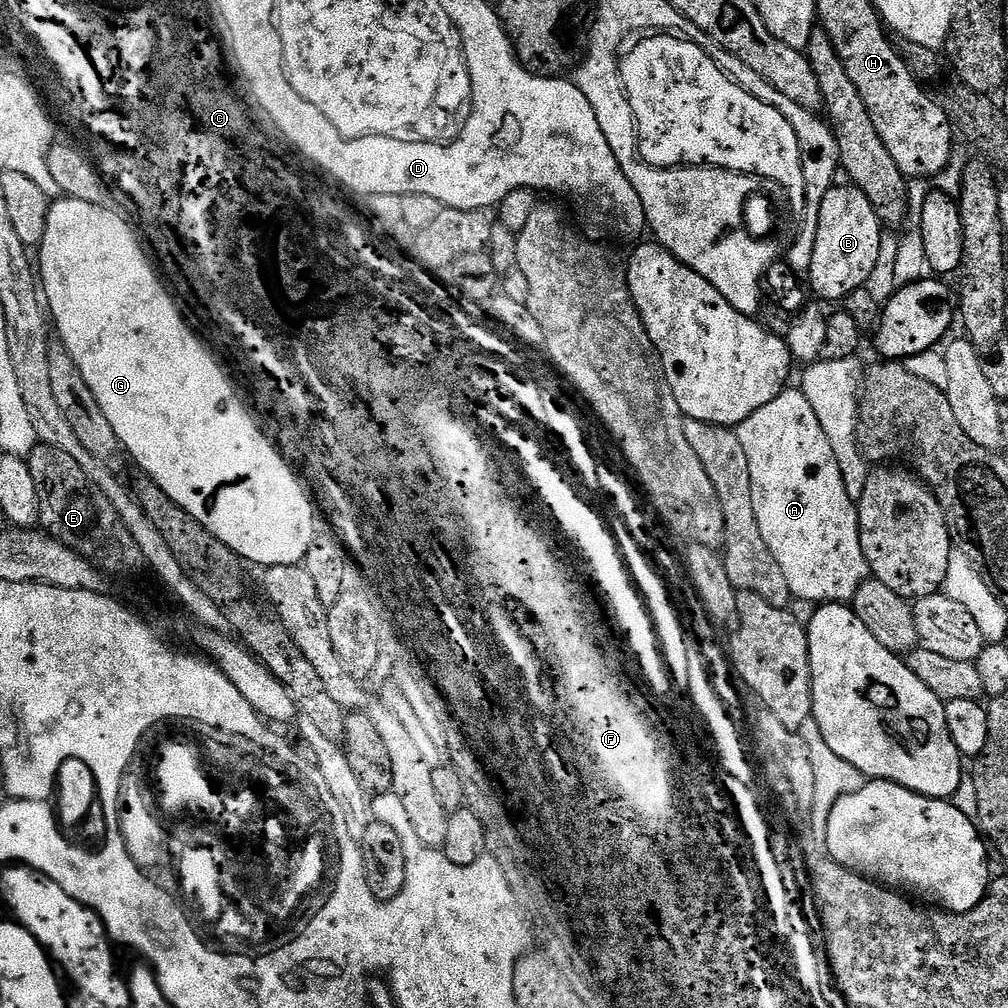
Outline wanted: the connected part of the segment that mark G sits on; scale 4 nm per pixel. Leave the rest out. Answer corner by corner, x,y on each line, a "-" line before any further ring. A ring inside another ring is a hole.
57,198
51,201
45,236
38,245
38,252
40,252
38,280
42,285
42,296
46,301
46,308
50,313
55,335
56,332
60,335
57,336
59,343
64,344
70,358
74,360
78,370
81,371
82,378
93,392
98,406
109,419
110,426
114,428
114,434
119,440
119,447
124,452
128,451
136,459
137,466
144,471
143,475
155,482
167,499
173,500
179,508
186,510
186,514
193,516
211,536
218,538
243,561
250,560
254,564
264,565
264,568
299,565
302,560
300,540
309,542
323,535
333,535
333,525
331,523
329,523
330,525
319,524
316,521
316,508
312,505
312,500
308,497
303,482
292,473
291,466
280,457
279,450
264,437
263,430
256,425
255,418
257,417
250,411
246,400
232,395
230,378
225,365
221,361
219,364
208,353
207,346
192,333
192,328
184,321
179,306
172,301
171,294
164,289
163,282
156,277
157,269
149,260
149,253
138,232
137,236
135,230
128,225
127,218
122,213
115,212
108,204
95,204
71,198

